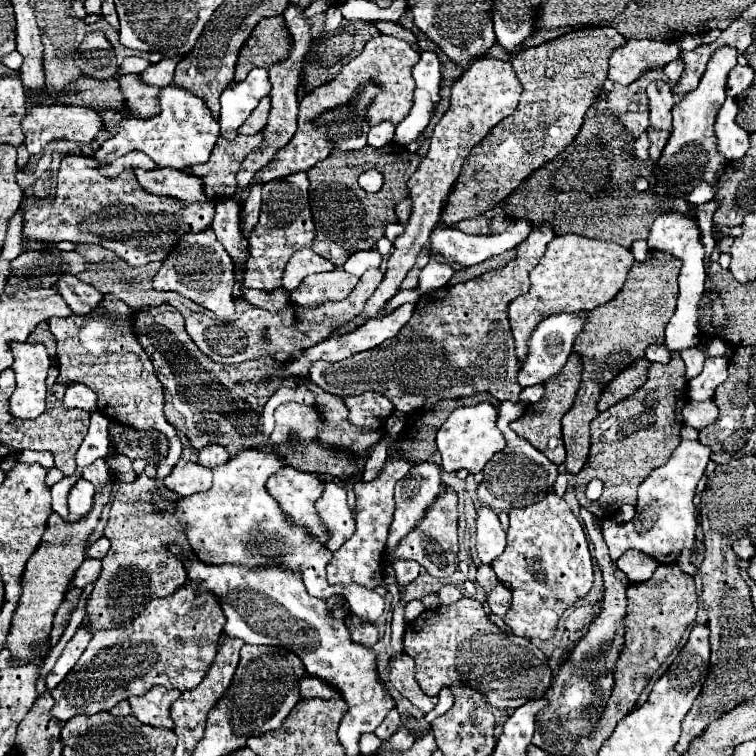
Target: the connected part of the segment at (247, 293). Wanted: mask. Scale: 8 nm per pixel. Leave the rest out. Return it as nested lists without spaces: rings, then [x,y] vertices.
[[[244,288],[244,298],[252,306],[258,306],[258,308],[274,312],[274,314],[280,314],[288,306],[288,302],[290,302],[288,292],[284,288],[274,290],[270,294],[268,292],[260,292],[260,290],[248,290],[248,288]]]

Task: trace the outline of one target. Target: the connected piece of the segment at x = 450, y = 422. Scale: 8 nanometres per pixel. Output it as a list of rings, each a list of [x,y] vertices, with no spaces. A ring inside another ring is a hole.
[[[480,402],[476,406],[464,406],[454,410],[438,430],[436,438],[438,450],[442,454],[442,468],[450,472],[464,468],[470,474],[476,474],[496,452],[502,452],[506,448],[506,440],[496,426],[496,418],[498,410],[490,402]]]

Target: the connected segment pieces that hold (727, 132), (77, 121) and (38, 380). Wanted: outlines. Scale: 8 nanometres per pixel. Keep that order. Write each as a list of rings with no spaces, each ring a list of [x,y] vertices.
[[[727,97],[724,106],[720,108],[716,120],[716,136],[718,136],[718,152],[728,160],[738,160],[748,152],[748,132],[736,124],[738,106],[736,99]]]
[[[34,106],[34,108],[28,108],[22,120],[22,130],[26,136],[24,144],[28,152],[36,156],[54,138],[66,138],[66,140],[74,140],[80,144],[92,144],[96,140],[96,134],[104,130],[104,122],[98,112],[90,108],[82,108],[82,106]]]
[[[12,342],[10,350],[14,354],[12,370],[16,379],[10,411],[17,418],[34,419],[46,408],[46,374],[50,356],[44,344]]]

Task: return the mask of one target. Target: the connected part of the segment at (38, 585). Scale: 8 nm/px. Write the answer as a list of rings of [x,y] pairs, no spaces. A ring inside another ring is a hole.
[[[112,488],[96,490],[92,510],[88,512],[88,516],[84,516],[76,522],[56,522],[56,514],[50,516],[44,540],[40,542],[40,548],[30,556],[24,576],[22,576],[22,596],[20,596],[20,604],[14,612],[12,628],[10,628],[10,634],[6,640],[6,648],[12,652],[12,662],[10,662],[12,666],[40,660],[42,654],[46,652],[46,640],[50,636],[52,618],[56,614],[56,608],[60,606],[66,590],[70,588],[70,580],[72,580],[76,568],[86,558],[86,542],[88,542],[90,534],[94,532],[94,528],[100,520],[102,508],[110,500],[110,494],[112,494]]]

